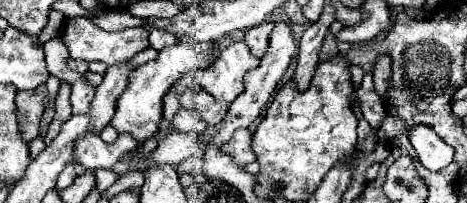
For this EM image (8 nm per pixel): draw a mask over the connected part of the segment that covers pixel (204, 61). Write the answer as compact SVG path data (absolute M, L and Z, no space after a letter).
M179 42L175 46L163 48L159 52L157 60L147 62L147 64L139 66L137 70L133 70L133 78L129 78L129 86L125 88L125 92L117 100L117 110L115 110L115 116L111 120L111 126L119 134L133 134L133 138L137 138L137 142L143 144L147 138L151 138L157 132L157 128L161 124L163 96L167 94L167 90L183 74L187 74L187 72L191 72L195 68L207 68L213 62L211 58L213 58L213 50L199 52L189 42Z

